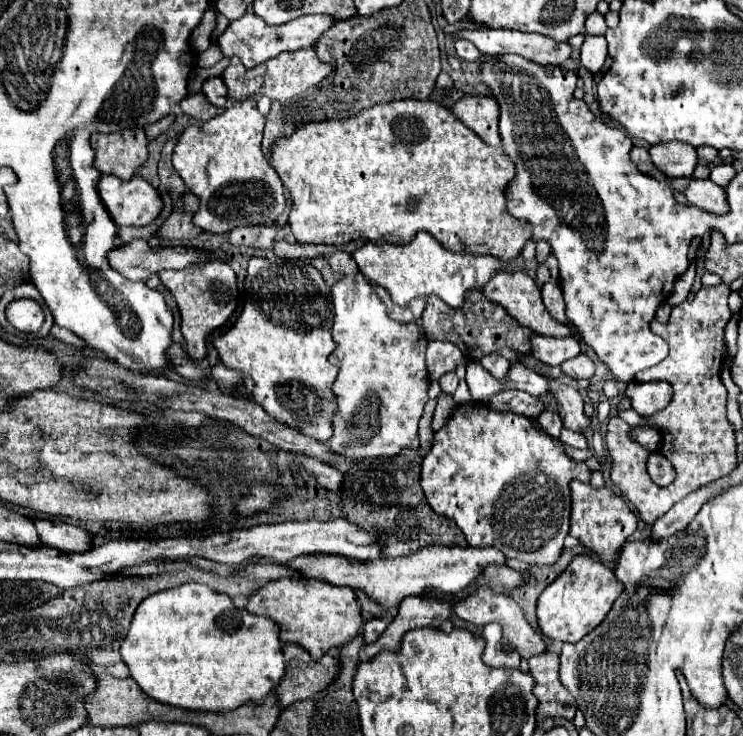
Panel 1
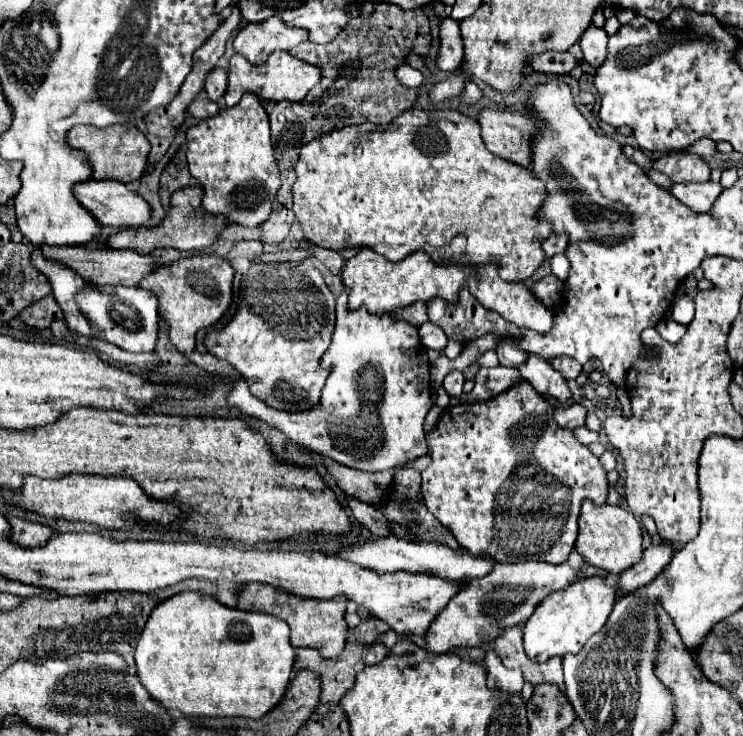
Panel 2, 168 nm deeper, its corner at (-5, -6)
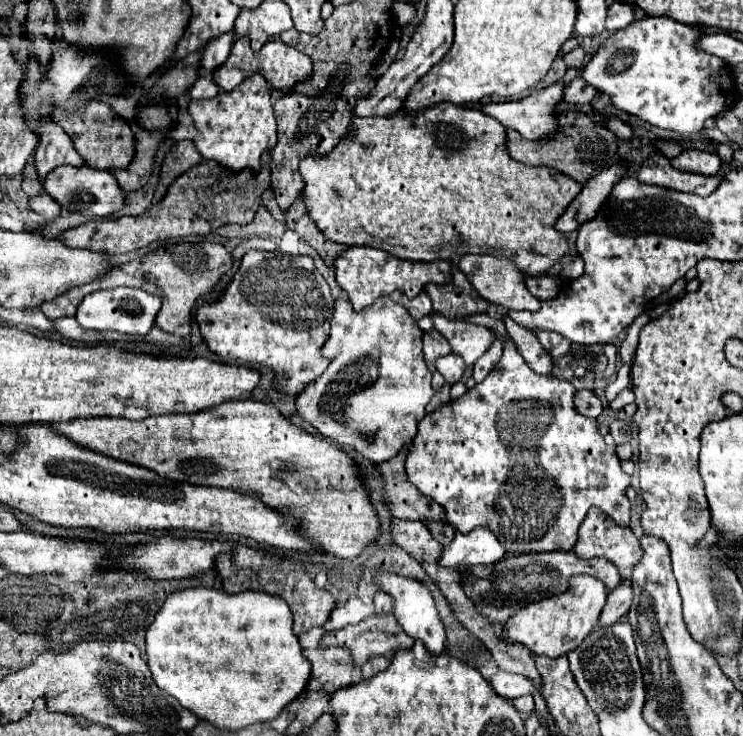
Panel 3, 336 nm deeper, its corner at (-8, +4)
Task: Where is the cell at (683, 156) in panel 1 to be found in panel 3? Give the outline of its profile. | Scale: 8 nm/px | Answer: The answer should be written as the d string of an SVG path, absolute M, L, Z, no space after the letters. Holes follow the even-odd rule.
M684 149L678 157L672 159L672 165L680 171L700 173L700 175L716 175L722 167L722 161L716 153L700 151L700 149Z

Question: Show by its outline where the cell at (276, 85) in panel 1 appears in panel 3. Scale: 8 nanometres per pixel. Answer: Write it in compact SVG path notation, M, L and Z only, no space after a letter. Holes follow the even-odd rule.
M280 37L270 39L258 51L258 63L258 73L274 89L292 89L296 83L306 81L312 73L310 57L282 43Z

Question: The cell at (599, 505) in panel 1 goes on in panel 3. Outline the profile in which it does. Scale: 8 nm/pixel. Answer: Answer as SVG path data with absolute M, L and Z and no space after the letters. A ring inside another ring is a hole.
M592 507L588 511L588 515L584 517L580 531L578 531L578 541L574 545L574 553L582 559L592 559L592 557L604 557L608 561L612 561L622 573L630 573L630 569L638 563L638 559L642 557L642 547L640 541L634 537L634 533L628 527L620 527L614 521L610 521L610 517L606 517L606 513L602 513L598 507Z

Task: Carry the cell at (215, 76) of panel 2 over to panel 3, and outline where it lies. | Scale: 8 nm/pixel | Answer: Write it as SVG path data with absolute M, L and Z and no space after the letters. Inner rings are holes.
M222 33L222 37L214 37L214 41L208 41L202 51L202 67L206 71L214 71L216 67L220 67L226 61L232 43L234 33Z

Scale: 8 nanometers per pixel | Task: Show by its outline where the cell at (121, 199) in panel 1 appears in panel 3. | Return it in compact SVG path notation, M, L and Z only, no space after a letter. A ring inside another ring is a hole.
M62 165L54 169L44 179L44 191L50 193L50 197L54 197L70 213L80 213L86 217L106 217L124 205L122 191L120 191L116 177L110 171L90 169L88 165L82 165L82 167Z

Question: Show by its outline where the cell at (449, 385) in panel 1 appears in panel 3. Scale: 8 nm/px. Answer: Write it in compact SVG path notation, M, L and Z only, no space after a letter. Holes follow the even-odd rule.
M454 353L436 359L436 371L440 371L448 383L458 383L464 369L466 369L466 365L464 365L462 357L458 357Z

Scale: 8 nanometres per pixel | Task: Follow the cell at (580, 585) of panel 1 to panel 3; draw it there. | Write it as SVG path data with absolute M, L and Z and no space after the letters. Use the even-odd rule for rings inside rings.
M572 577L570 591L562 593L560 597L546 597L534 603L528 603L520 609L510 621L506 621L502 637L512 643L520 643L530 649L534 655L546 657L560 657L574 651L584 637L594 629L600 611L606 603L606 587L596 577Z

